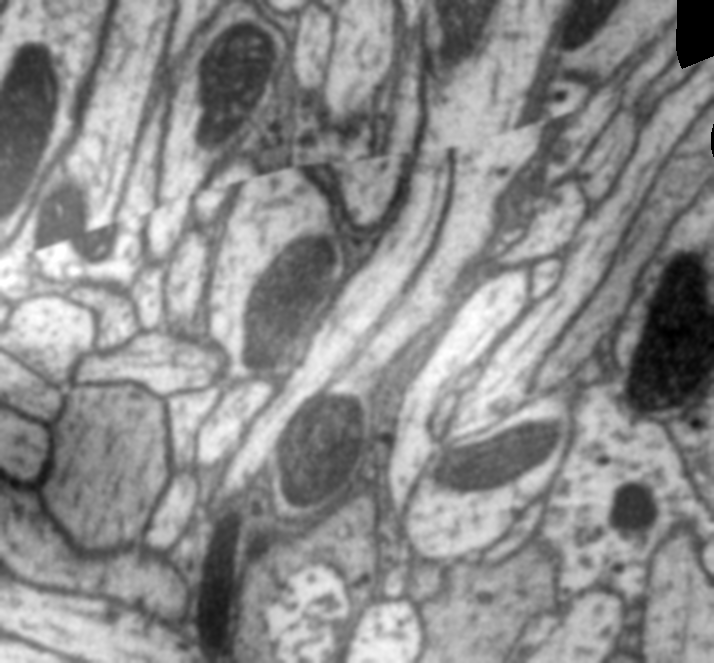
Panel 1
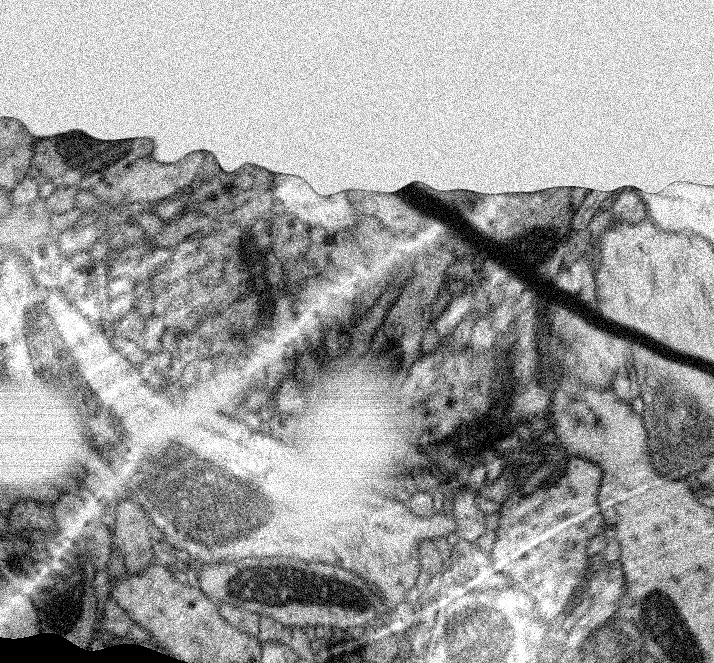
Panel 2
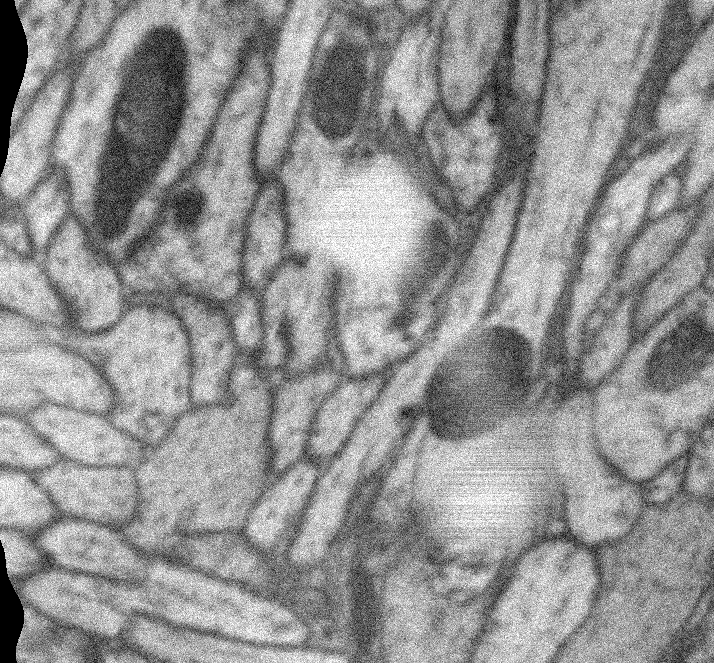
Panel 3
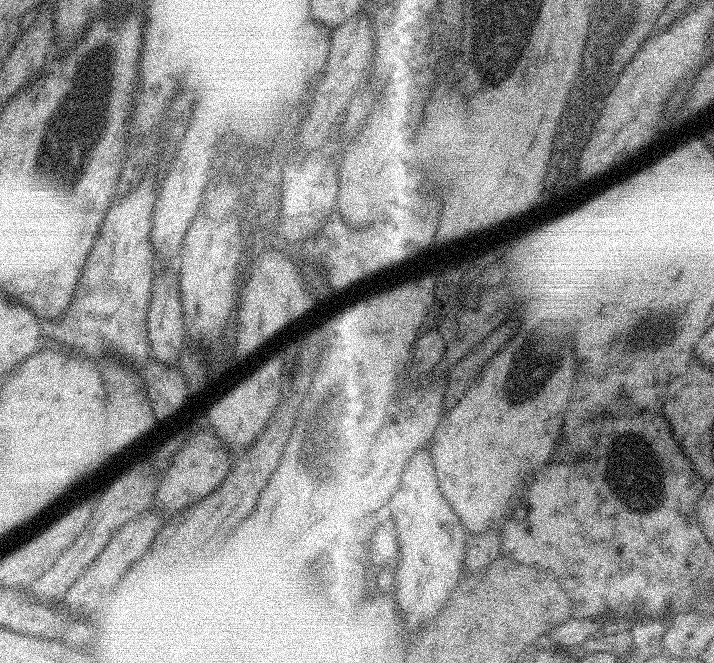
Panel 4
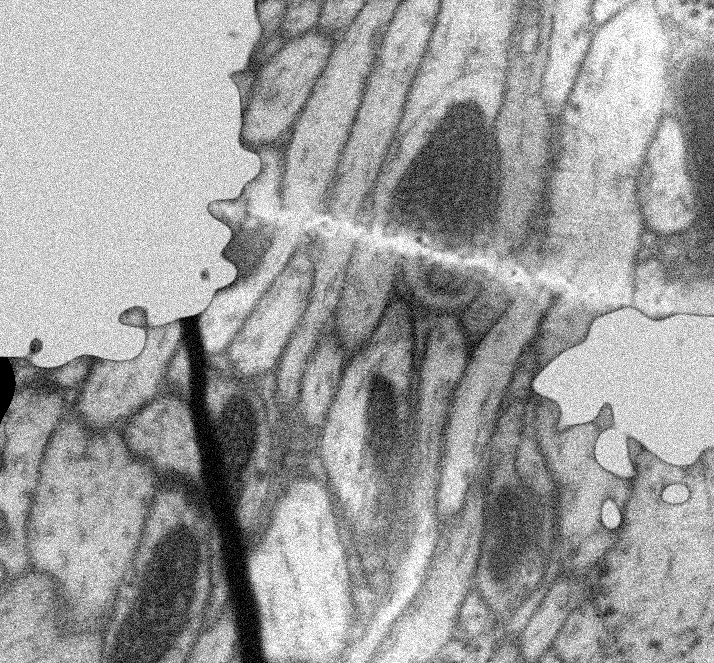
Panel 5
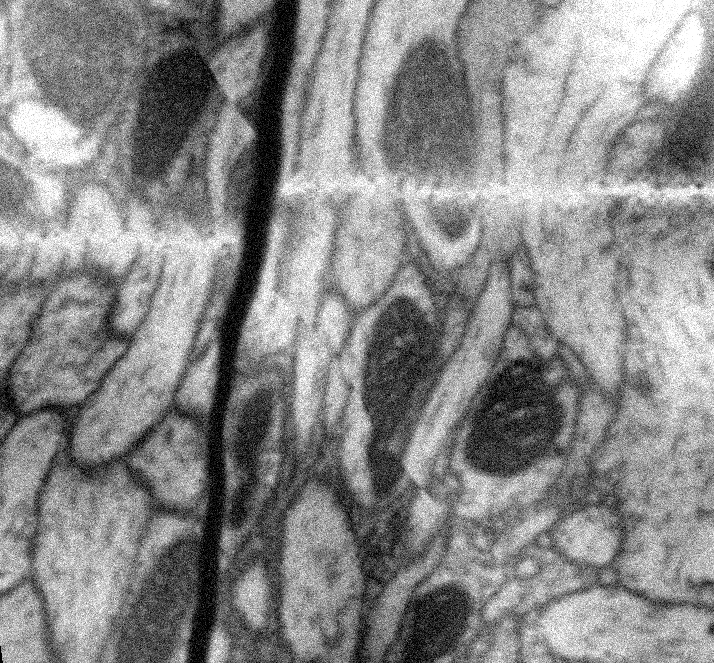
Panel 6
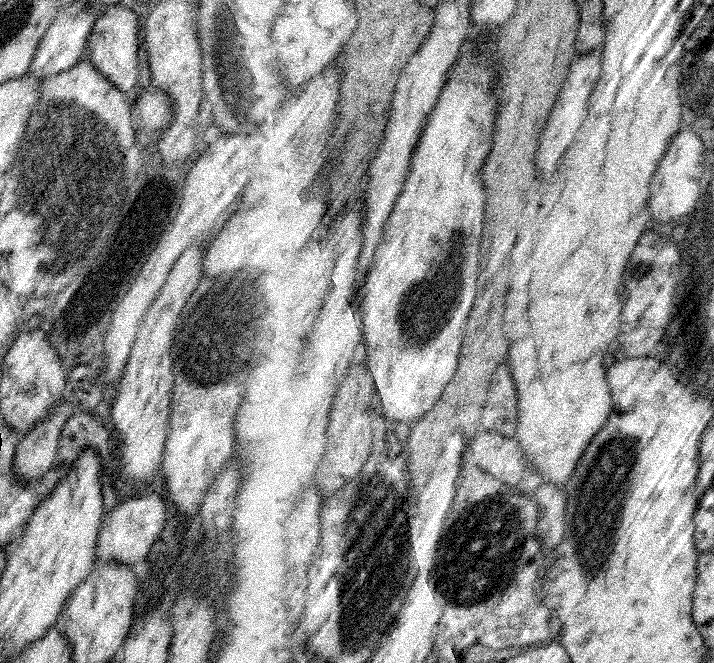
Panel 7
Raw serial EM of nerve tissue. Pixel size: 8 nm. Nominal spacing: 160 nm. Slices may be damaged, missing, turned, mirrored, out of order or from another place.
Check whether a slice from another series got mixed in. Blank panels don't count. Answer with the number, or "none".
2

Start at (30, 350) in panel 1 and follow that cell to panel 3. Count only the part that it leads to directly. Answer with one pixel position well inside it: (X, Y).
(147, 362)

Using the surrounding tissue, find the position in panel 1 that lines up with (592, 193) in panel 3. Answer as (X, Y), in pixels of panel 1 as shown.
(484, 268)

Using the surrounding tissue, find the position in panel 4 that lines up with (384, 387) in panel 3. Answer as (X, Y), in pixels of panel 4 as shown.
(252, 427)

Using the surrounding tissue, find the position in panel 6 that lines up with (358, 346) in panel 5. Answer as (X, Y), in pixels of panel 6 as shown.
(380, 261)

